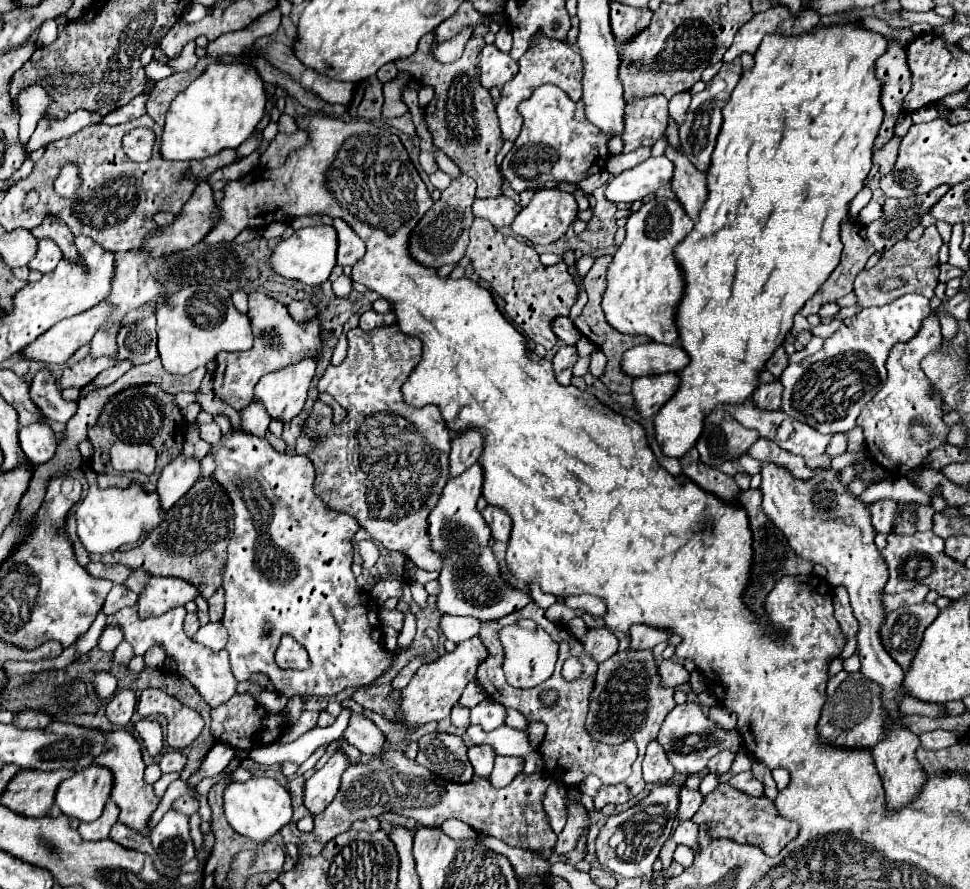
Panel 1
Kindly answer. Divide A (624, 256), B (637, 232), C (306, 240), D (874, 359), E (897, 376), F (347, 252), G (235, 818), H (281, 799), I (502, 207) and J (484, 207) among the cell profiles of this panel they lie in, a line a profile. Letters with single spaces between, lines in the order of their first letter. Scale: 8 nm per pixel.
A B
C
D
E
F
G H
I J

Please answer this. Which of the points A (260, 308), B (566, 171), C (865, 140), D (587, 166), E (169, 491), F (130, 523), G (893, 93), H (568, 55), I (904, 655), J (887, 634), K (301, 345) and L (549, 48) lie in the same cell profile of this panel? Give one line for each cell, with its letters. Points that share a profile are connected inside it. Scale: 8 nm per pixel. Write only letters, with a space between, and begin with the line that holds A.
A K
B D
C
E
F
G
H L
I J

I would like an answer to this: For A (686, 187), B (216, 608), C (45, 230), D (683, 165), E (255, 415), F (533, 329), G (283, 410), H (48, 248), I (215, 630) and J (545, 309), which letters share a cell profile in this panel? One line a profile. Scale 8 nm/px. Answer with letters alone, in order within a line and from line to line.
A D
B
C
E
F J
G
H
I

